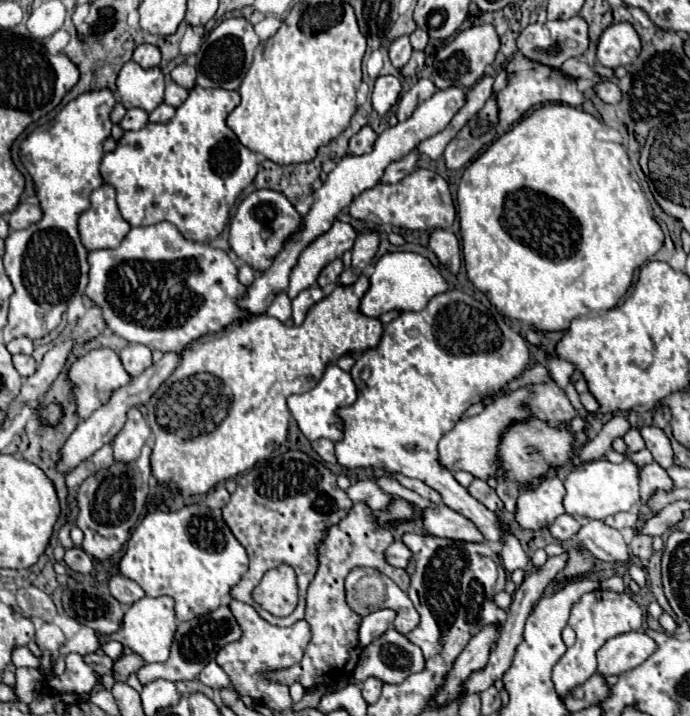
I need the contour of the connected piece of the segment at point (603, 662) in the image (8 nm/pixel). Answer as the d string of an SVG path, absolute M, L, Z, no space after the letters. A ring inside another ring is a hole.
M624 633L608 639L596 653L598 659L598 675L612 677L622 675L638 665L642 665L652 651L656 649L656 643L648 639L644 633Z

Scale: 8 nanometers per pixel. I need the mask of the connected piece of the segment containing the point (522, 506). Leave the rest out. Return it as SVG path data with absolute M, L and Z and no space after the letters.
M558 477L544 479L536 489L526 489L516 501L516 521L522 529L544 529L564 513L564 485Z

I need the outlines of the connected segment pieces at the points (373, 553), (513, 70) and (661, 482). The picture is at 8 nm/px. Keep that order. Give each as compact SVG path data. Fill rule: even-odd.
M362 501L352 507L352 517L346 515L340 523L326 529L326 537L318 545L320 565L316 577L308 587L308 597L306 597L306 623L312 629L312 639L300 663L272 673L270 679L284 685L300 683L306 691L312 691L318 687L334 687L334 683L348 679L352 675L358 663L358 655L362 651L356 643L362 617L356 615L344 601L344 579L354 567L378 567L380 573L388 575L400 589L406 591L408 587L406 571L390 567L384 561L384 551L392 541L394 541L392 531L380 525L372 509Z
M516 55L514 59L508 61L506 65L510 77L508 77L508 85L498 91L496 95L496 103L498 103L498 117L500 117L500 127L506 131L510 125L514 125L518 119L522 119L532 107L536 105L544 105L544 103L566 103L566 105L582 105L584 95L576 89L576 81L562 73L560 69L552 69L552 67L544 67L540 63L528 63L528 59L524 59L522 55Z
M650 463L650 465L646 465L646 467L642 469L642 473L640 473L642 505L640 505L640 521L638 521L638 525L636 525L638 529L642 527L642 521L644 521L648 515L652 515L650 509L646 507L648 495L650 495L652 491L656 491L656 489L668 489L668 487L672 487L672 481L668 479L666 471L664 471L658 463Z

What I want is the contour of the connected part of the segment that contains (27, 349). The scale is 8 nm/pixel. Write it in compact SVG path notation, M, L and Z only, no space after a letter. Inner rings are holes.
M18 337L18 339L12 339L6 347L8 347L8 351L10 351L12 355L16 355L16 353L32 355L32 351L34 351L34 345L32 345L32 341L30 341L28 337Z

